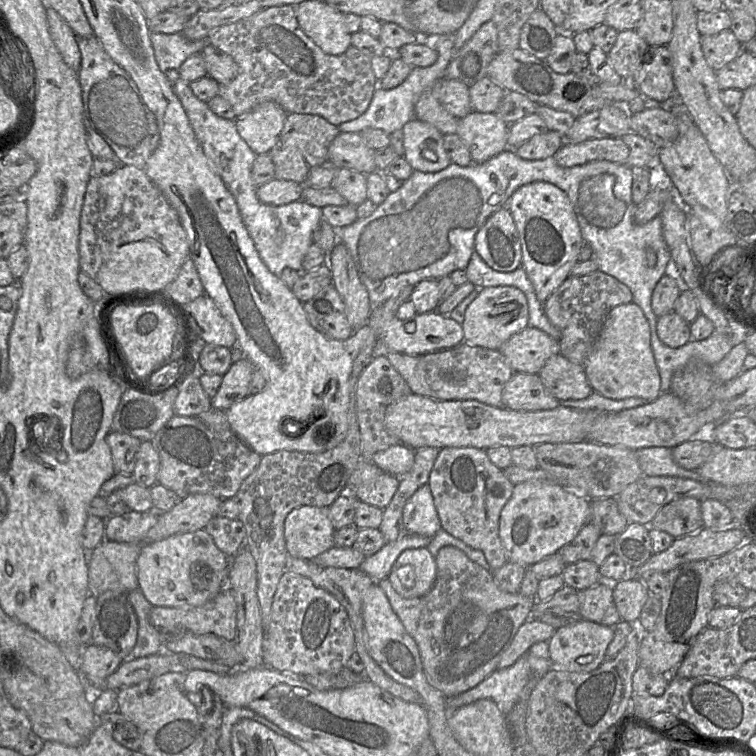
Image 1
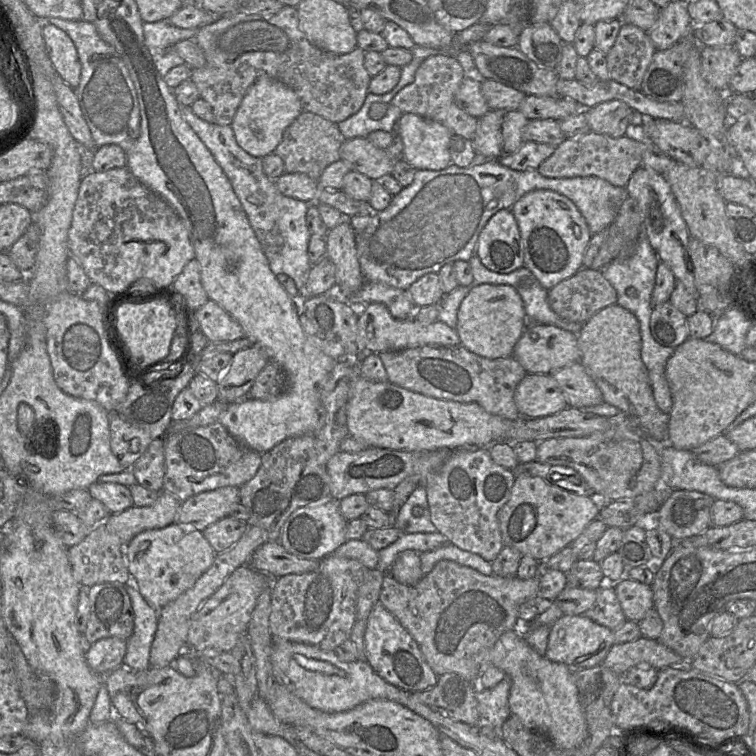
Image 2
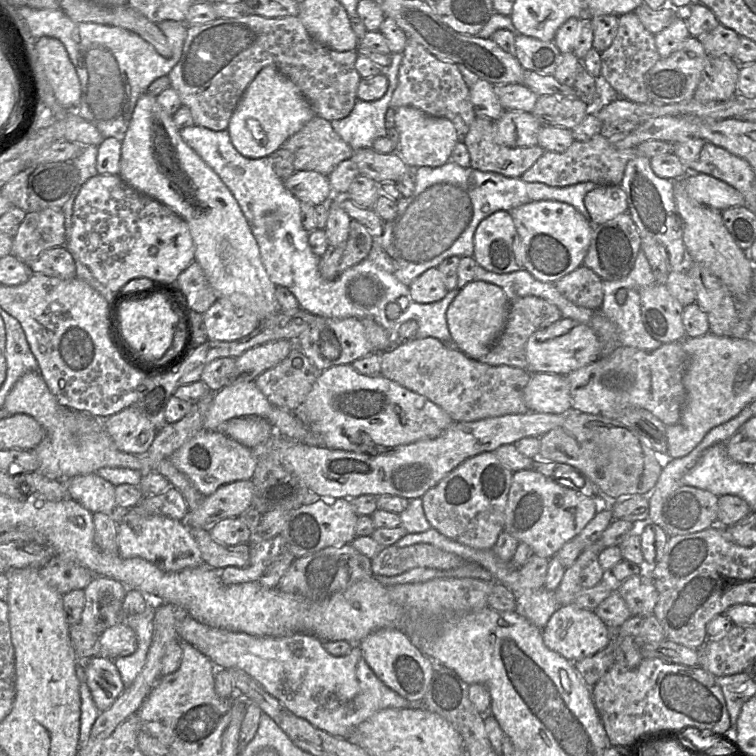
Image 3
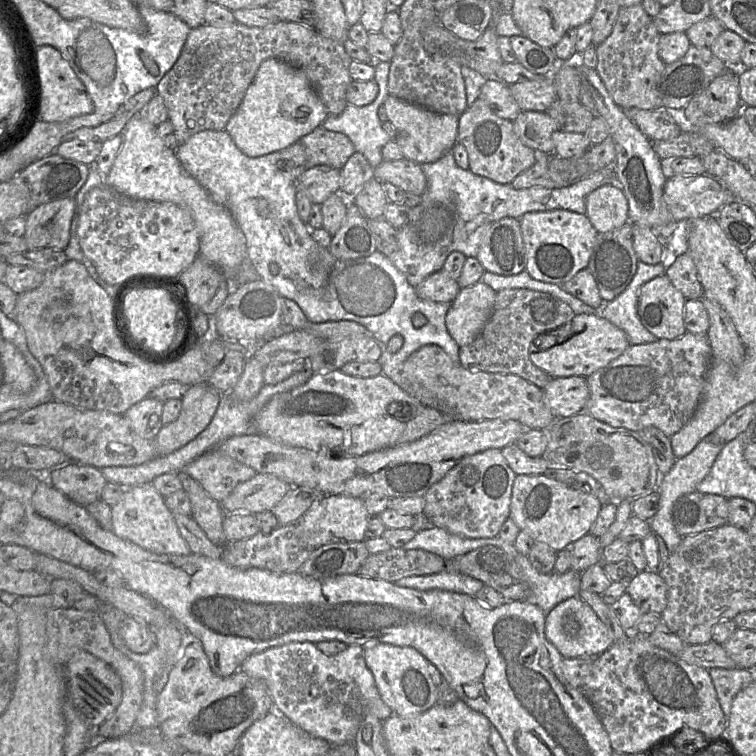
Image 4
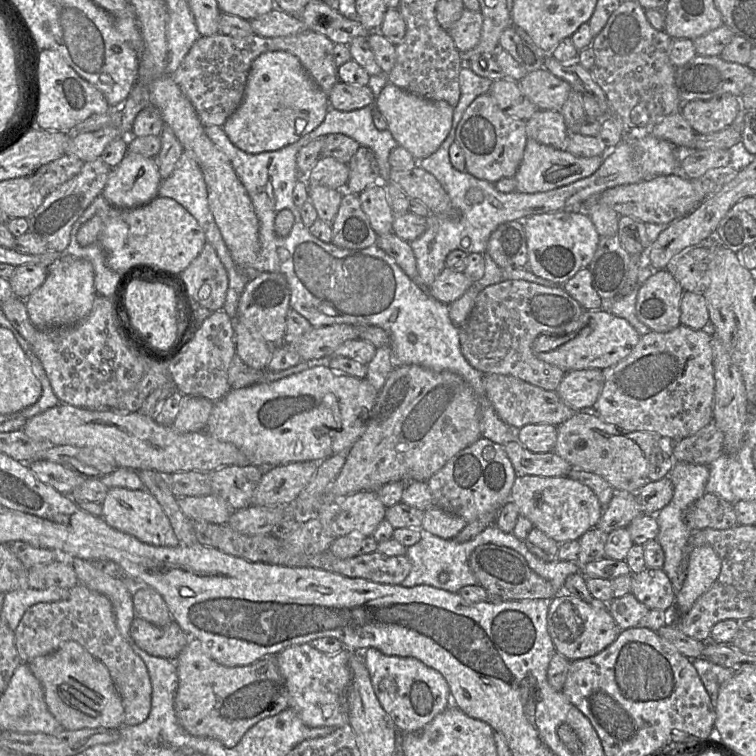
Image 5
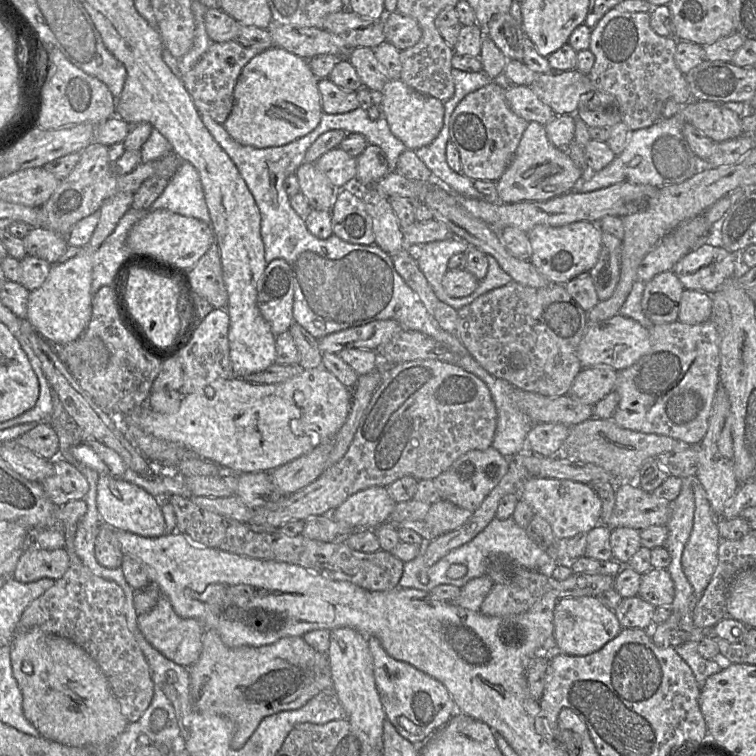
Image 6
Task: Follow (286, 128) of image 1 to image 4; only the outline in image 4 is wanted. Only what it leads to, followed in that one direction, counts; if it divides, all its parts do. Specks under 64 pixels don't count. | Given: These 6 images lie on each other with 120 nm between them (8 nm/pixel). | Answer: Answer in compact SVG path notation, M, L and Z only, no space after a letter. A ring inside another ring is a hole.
M322 125L302 137L299 142L306 150L307 168L326 165L341 169L356 151L345 134L327 130Z

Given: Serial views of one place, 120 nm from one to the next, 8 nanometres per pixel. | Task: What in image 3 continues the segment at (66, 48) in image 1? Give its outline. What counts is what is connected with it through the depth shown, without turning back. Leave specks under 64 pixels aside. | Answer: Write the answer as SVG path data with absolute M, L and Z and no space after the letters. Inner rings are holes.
M41 37L36 40L36 51L58 103L66 109L76 110L81 85L63 43L56 38Z

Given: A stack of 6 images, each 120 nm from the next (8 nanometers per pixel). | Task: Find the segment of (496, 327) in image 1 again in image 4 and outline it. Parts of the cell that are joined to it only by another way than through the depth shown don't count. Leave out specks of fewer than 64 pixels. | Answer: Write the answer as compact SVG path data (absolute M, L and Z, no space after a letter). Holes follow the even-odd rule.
M482 281L460 288L446 313L446 327L462 347L470 344L492 314L496 291Z

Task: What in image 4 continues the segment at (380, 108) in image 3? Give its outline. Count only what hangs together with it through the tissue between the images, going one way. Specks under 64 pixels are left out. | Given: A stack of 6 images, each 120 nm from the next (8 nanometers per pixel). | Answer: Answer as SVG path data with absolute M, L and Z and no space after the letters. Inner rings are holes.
M375 61L374 80L379 86L379 93L375 100L364 106L355 106L348 103L344 111L339 115L329 115L322 126L330 131L341 132L345 134L353 143L355 150L362 153L374 168L383 160L382 149L392 138L382 128L382 122L378 117L378 108L383 104L389 95L389 72L390 62Z

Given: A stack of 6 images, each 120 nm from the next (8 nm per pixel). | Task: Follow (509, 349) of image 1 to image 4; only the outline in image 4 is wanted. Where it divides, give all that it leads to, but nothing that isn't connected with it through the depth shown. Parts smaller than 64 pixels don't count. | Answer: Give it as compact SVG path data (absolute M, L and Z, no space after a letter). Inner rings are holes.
M600 313L576 314L568 325L535 336L529 357L552 378L587 377L619 357L629 345L626 334Z

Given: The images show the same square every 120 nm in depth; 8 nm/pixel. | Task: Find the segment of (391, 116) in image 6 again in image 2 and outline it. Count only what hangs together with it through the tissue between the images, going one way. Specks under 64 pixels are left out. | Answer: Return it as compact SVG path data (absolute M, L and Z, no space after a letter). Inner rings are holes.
M403 113L398 120L403 142L403 158L416 170L442 170L451 163L449 144L453 133L443 124L414 113Z

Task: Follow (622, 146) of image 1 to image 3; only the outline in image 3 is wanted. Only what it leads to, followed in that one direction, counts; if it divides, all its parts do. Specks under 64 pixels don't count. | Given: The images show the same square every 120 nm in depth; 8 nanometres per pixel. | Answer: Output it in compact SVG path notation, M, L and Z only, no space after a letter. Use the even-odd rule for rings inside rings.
M600 133L588 141L575 141L565 152L545 151L537 162L520 178L526 182L539 182L553 187L566 187L582 182L594 182L597 185L620 185L627 163L639 156L652 158L654 156L673 153L674 143L649 140L639 145L618 149Z

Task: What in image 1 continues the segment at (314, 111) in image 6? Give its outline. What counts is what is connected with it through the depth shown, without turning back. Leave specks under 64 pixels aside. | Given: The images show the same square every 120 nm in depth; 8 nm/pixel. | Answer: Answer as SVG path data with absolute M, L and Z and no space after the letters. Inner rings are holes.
M266 101L247 114L236 117L235 124L239 135L256 154L268 154L278 141L288 113L277 103Z

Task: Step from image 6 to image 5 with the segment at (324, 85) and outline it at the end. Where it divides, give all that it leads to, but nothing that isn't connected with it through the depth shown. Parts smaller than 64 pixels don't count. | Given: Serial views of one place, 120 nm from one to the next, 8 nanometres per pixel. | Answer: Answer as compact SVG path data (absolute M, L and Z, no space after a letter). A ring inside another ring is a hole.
M337 82L328 93L331 108L351 111L374 105L375 97L368 85L354 85Z

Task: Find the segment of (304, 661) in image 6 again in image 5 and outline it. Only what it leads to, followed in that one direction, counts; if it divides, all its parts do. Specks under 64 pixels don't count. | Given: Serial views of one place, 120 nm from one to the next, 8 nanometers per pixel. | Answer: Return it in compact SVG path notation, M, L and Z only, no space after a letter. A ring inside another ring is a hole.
M190 638L173 661L179 679L174 699L176 716L180 725L193 736L214 738L225 747L234 748L245 733L260 720L275 716L289 707L288 691L276 655L267 655L250 665L228 667L213 660L203 649L200 640Z

